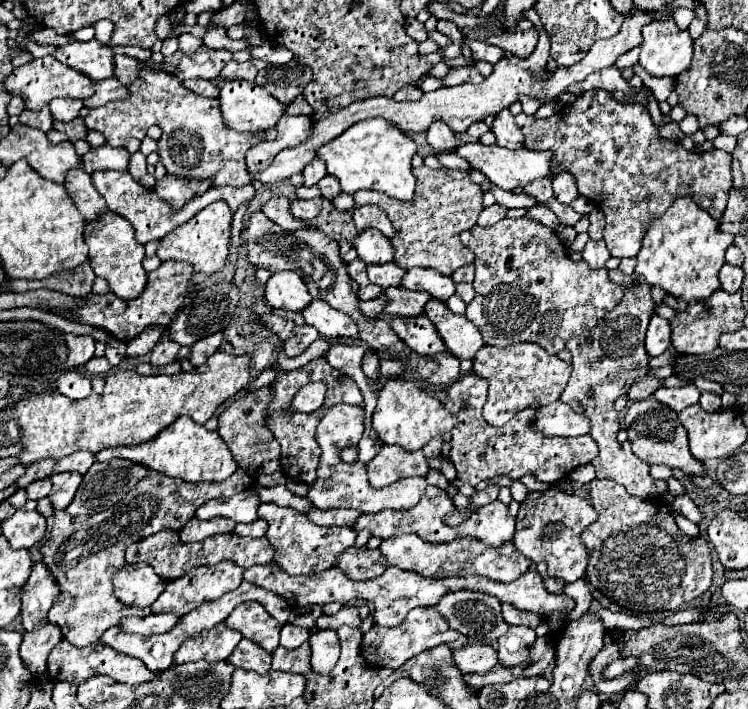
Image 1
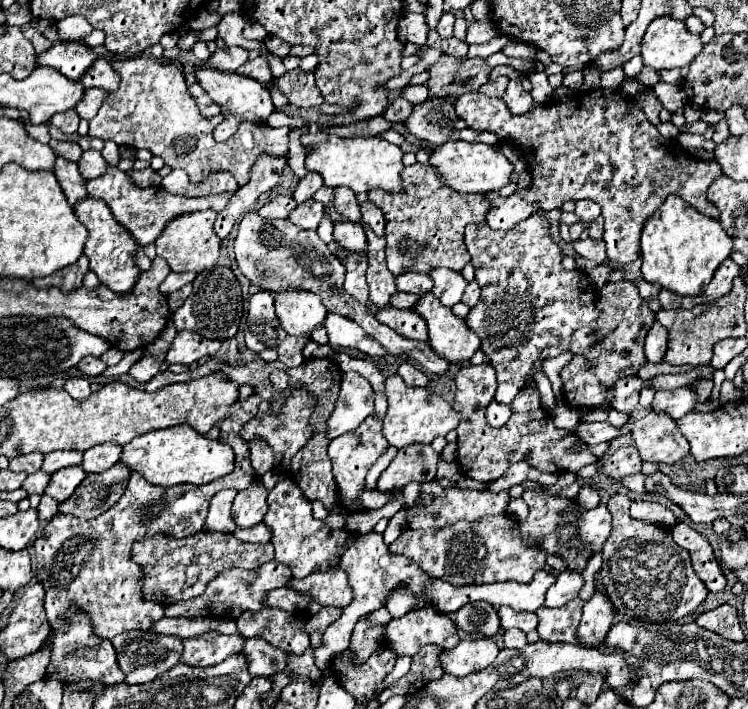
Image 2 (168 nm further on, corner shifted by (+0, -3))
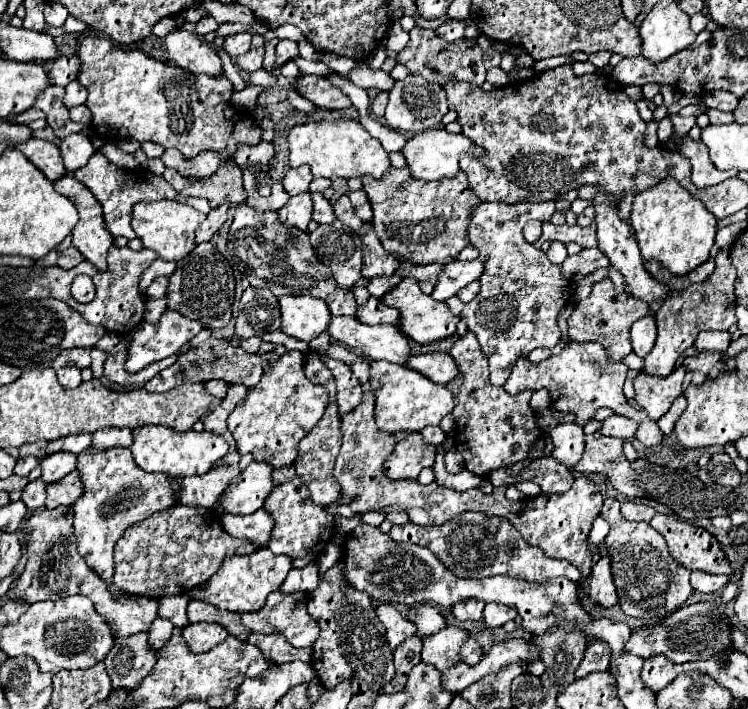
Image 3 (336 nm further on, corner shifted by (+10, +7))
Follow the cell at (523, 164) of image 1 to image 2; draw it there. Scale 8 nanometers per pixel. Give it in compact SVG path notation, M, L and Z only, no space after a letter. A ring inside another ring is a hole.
M449 140L435 148L429 156L429 164L437 170L439 178L443 182L457 190L457 192L495 192L501 190L513 172L511 162L503 156L499 146L489 146L489 144L479 144L479 142L463 142L463 140Z

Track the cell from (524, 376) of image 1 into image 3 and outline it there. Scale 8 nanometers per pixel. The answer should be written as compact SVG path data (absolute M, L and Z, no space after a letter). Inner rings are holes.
M569 342L561 354L557 356L549 356L547 360L543 360L539 366L527 362L525 358L521 358L517 362L517 366L513 368L509 382L503 386L509 392L521 392L525 388L531 390L539 390L539 388L547 388L551 394L551 404L555 410L561 412L573 412L577 414L577 424L585 426L587 420L591 418L591 410L597 410L601 406L609 406L611 410L615 410L617 414L631 418L633 422L637 422L637 440L643 446L657 446L663 440L663 432L657 426L655 420L651 420L647 416L645 410L633 406L627 402L625 394L623 394L623 385L629 368L623 362L609 362L609 358L605 356L605 348L601 348L601 344L591 344L591 342Z

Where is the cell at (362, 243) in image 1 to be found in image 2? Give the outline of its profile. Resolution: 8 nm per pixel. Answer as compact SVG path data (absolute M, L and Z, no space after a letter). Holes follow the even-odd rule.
M335 222L333 238L335 238L335 242L339 242L347 250L353 250L353 252L367 250L367 236L365 236L365 230L359 224Z

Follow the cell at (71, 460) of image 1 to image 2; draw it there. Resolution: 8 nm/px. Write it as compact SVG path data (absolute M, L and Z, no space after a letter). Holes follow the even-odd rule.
M105 442L103 446L93 446L83 454L85 472L103 472L121 460L123 446L115 442Z

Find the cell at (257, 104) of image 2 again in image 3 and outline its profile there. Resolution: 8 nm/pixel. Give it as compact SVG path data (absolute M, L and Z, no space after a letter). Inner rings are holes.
M173 30L165 36L165 46L169 60L191 74L207 74L207 76L221 76L223 66L221 58L201 36L193 32L179 32Z

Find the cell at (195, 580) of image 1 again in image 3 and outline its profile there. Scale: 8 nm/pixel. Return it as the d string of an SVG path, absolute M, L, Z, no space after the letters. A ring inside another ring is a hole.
M257 548L257 552L249 556L229 556L223 560L219 570L205 582L201 588L193 588L187 592L191 600L209 602L221 610L229 612L253 612L265 604L265 598L281 586L287 572L291 570L291 560L287 556L275 556L269 548Z

